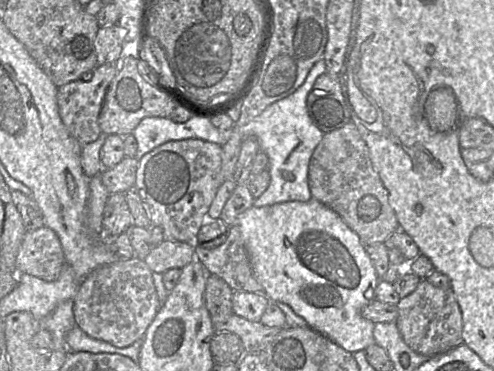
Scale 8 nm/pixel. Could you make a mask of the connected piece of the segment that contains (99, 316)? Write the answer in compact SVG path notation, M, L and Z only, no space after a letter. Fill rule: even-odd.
M137 257L119 259L92 271L79 284L73 301L76 324L89 336L118 347L143 338L160 308L152 271Z

